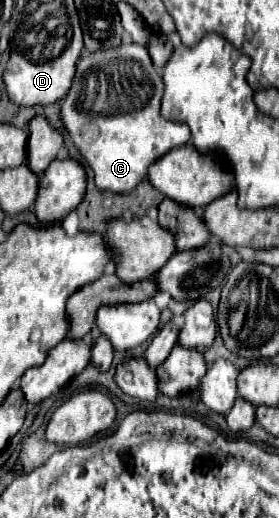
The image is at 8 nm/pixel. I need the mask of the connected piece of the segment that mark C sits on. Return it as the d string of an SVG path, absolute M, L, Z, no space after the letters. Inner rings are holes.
M125 44L113 56L99 50L77 62L73 86L65 104L61 102L61 120L93 168L97 188L117 194L131 192L147 178L149 166L161 154L191 140L189 126L161 118L163 92L161 70L153 66L147 48L141 44Z

